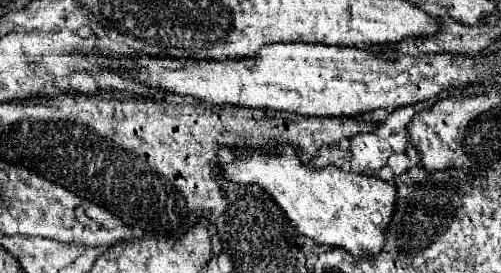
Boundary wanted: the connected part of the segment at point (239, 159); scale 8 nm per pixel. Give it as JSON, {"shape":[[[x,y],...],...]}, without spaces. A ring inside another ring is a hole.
{"shape":[[[278,145],[276,151],[270,153],[258,151],[260,149],[238,153],[238,149],[218,149],[220,173],[238,185],[258,185],[264,189],[284,211],[290,225],[318,245],[340,247],[354,257],[364,253],[376,255],[382,249],[384,229],[392,219],[396,201],[392,183],[362,173],[346,173],[334,165],[314,169],[302,163],[298,147],[294,145]]]}

